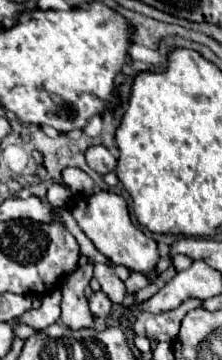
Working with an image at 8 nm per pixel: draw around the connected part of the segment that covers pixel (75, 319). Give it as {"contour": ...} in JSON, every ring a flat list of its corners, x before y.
{"contour":[[85,264,85,266,79,266,73,274,65,276,65,280,63,280,61,322,71,330,97,326,97,322,93,320,93,314,87,306,87,298,83,294,83,290,91,278,93,278,93,266]]}

